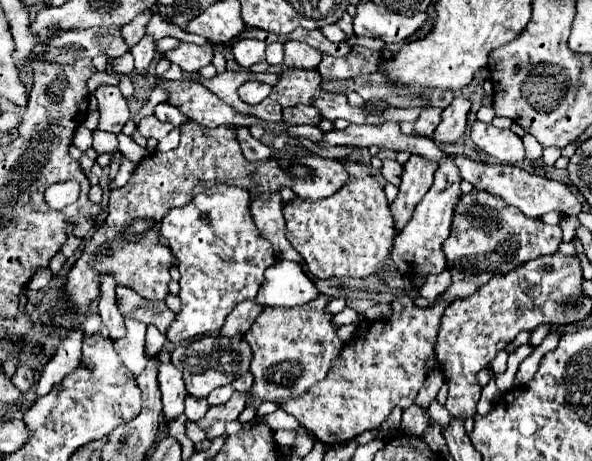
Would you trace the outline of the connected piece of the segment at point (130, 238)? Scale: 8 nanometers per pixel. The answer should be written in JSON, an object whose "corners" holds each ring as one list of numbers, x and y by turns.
{"corners":[[196,122,186,124,182,128,182,140,178,148,166,154,146,156,132,172,130,182,124,188,112,190,112,194,116,194,112,218,94,230,92,238,88,238,82,250,82,256,70,268,64,282,66,310,74,314,86,314,90,304,100,298,100,284,104,276,114,276,116,284,124,284,148,300,164,300,170,294,170,268,176,262,176,256,168,246,160,244,158,234,162,218,174,206,190,204,194,196,206,188,230,184,248,190,250,198,254,200,258,194,276,194,284,186,292,188,294,180,308,180,310,176,312,170,304,164,292,164,284,168,276,158,268,158,262,164,246,160,236,136,228,126,210,130]]}

